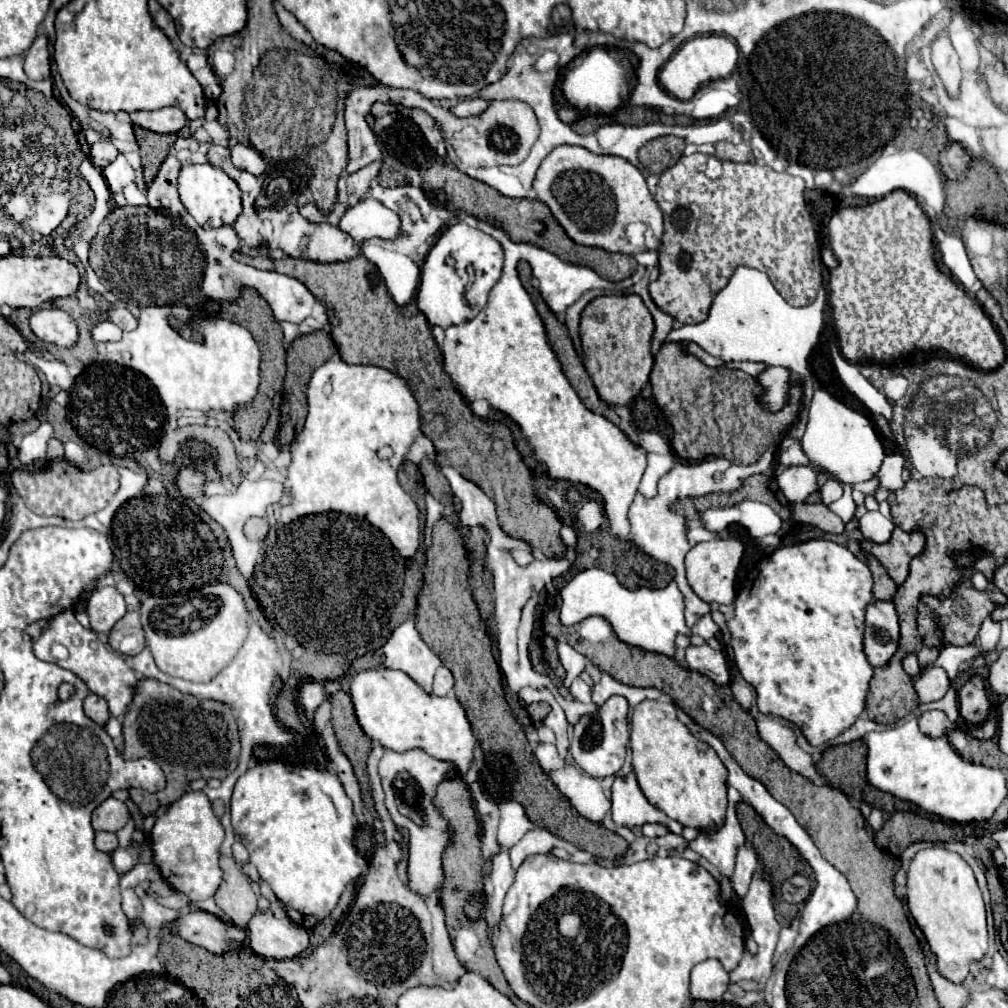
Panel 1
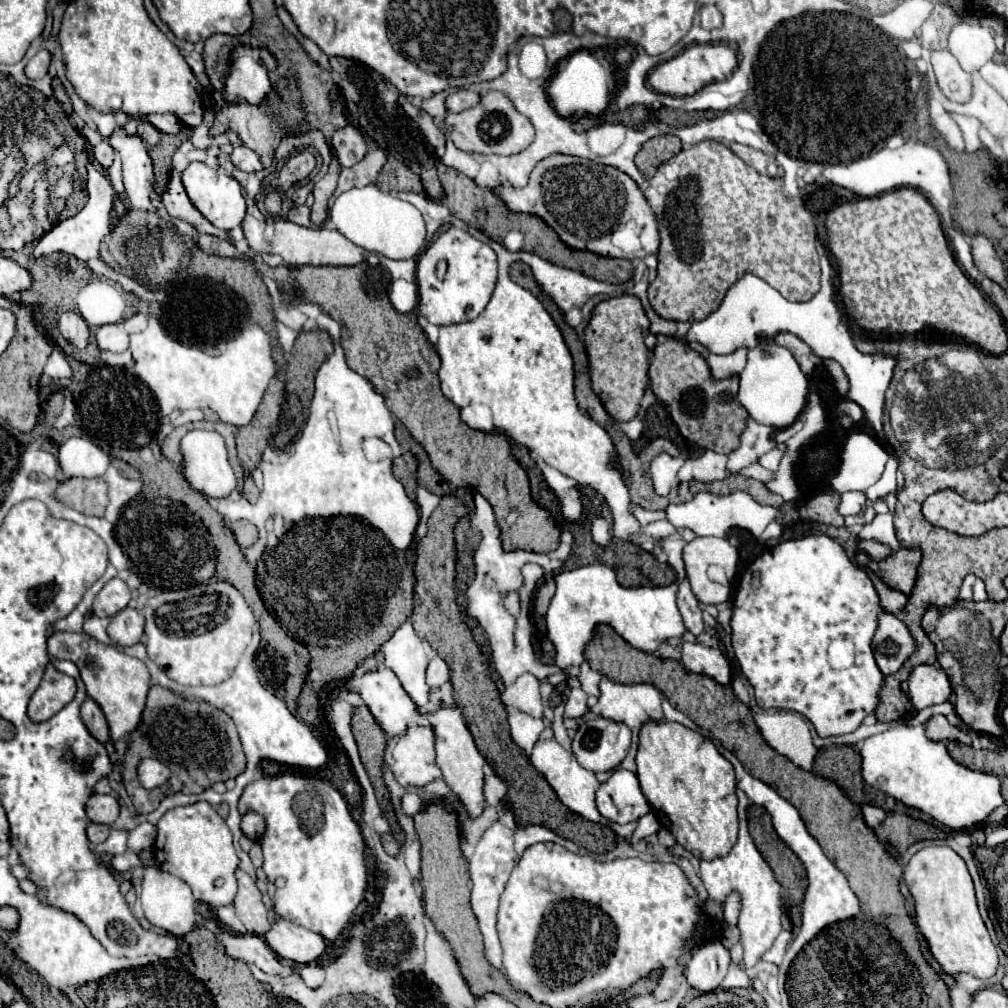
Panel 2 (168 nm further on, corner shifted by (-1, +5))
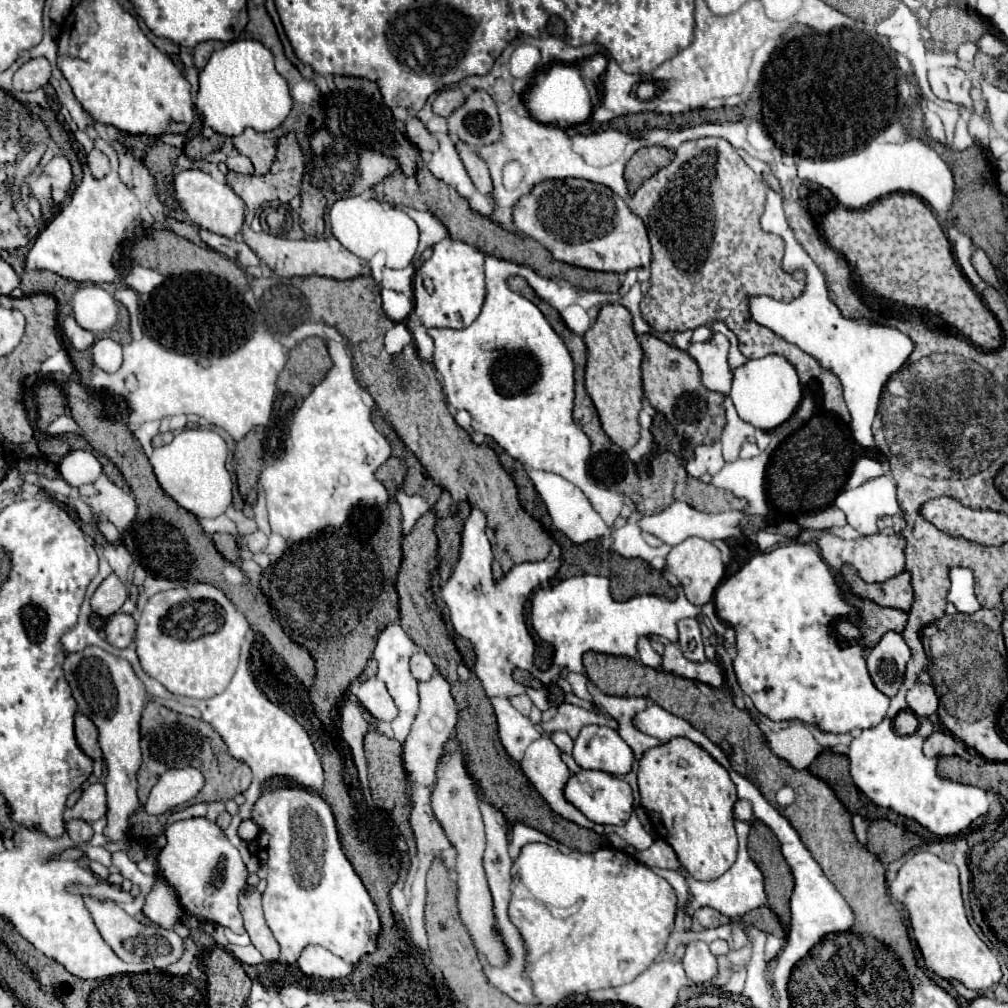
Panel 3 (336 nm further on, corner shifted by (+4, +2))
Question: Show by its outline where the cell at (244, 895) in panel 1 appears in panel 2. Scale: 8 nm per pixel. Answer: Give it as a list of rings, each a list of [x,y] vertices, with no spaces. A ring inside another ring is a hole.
[[[236,869],[236,879],[238,879],[238,893],[234,897],[236,915],[240,917],[248,933],[256,933],[262,937],[270,929],[270,919],[262,903],[262,895],[246,871]]]

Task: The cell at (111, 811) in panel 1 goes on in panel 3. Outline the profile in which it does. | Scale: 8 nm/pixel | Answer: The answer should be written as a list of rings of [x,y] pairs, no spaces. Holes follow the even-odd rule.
[[[95,782],[87,786],[81,792],[81,798],[71,808],[73,818],[81,818],[85,822],[95,822],[103,818],[107,812],[107,800],[105,800],[105,786],[101,782]]]

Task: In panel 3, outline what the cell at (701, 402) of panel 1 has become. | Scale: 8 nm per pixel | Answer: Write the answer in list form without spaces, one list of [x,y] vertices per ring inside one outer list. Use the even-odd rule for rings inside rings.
[[[651,334],[639,336],[643,348],[643,390],[645,398],[651,406],[665,414],[665,418],[673,424],[679,436],[689,440],[693,446],[697,444],[711,444],[719,440],[721,428],[725,424],[725,408],[723,408],[723,394],[711,392],[701,384],[701,372],[697,362],[683,350],[661,342]]]

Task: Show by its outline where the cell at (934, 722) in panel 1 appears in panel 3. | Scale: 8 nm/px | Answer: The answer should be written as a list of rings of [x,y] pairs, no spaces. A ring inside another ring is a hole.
[[[943,730],[933,732],[923,746],[923,754],[933,758],[933,756],[961,756],[963,760],[973,760],[969,750],[965,748],[963,742],[955,740],[951,734],[945,734]]]

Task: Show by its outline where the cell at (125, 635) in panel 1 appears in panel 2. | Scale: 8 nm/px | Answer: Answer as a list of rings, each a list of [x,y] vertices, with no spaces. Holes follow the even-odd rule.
[[[122,609],[108,625],[108,635],[116,645],[132,647],[144,637],[144,617],[136,609]]]

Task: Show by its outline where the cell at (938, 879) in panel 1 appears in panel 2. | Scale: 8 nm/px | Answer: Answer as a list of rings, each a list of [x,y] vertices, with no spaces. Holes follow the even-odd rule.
[[[934,841],[910,859],[904,871],[904,881],[914,897],[916,925],[926,937],[932,955],[942,965],[942,971],[948,975],[966,971],[980,979],[992,977],[998,967],[998,955],[980,917],[974,883],[964,859],[946,842]]]

